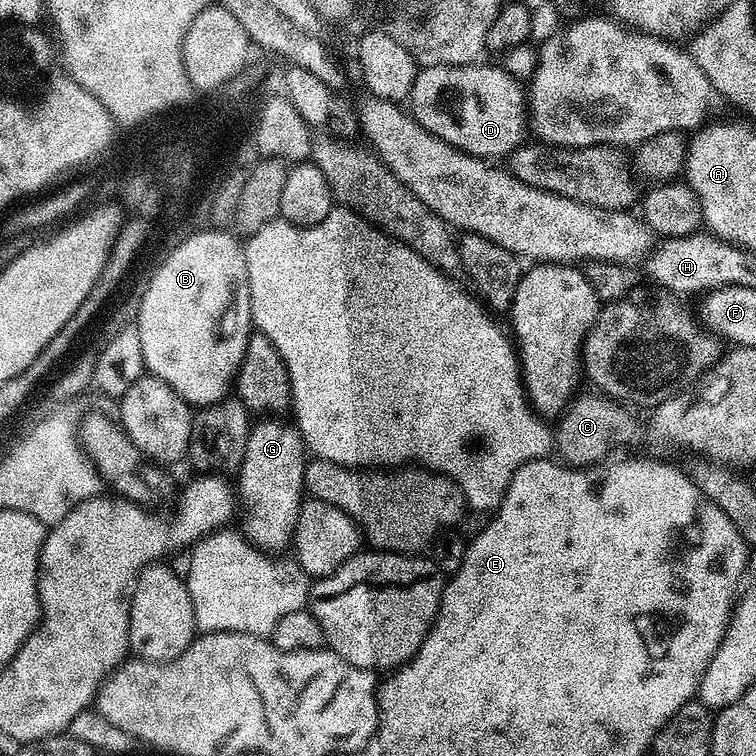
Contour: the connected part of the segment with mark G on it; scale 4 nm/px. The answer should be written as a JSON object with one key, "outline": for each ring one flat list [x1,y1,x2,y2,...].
{"outline":[[260,418,260,420,251,425,248,437,246,438,246,454,244,455,244,460,240,463,238,469,238,477,240,476,240,488,238,484,238,500,242,505,242,516,244,512,244,528,242,527,242,535,246,537,255,548,259,548,261,552,266,552,269,554,280,554,284,547,291,545,293,543,294,537,296,535,296,524,300,520,300,506,304,503,306,499,306,489,304,487,304,466,306,463,306,449,304,447,304,440,300,436,300,429,296,427,295,423,288,422,288,424,283,424,283,419,280,418]]}

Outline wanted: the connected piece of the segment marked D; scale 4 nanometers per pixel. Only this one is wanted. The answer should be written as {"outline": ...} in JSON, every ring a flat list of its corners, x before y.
{"outline":[[485,62,471,64,429,64,421,67,414,78,410,97,411,116,430,134,442,142,469,152,471,156,481,158,507,158,519,144,525,143,530,128,530,117,526,103,526,88,521,81,502,66,496,68]]}

